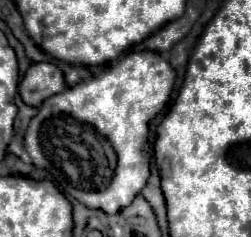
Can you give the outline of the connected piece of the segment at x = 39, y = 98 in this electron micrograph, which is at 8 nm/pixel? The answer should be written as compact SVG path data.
M32 62L20 82L20 96L28 106L40 106L48 96L66 88L58 66L50 62Z

